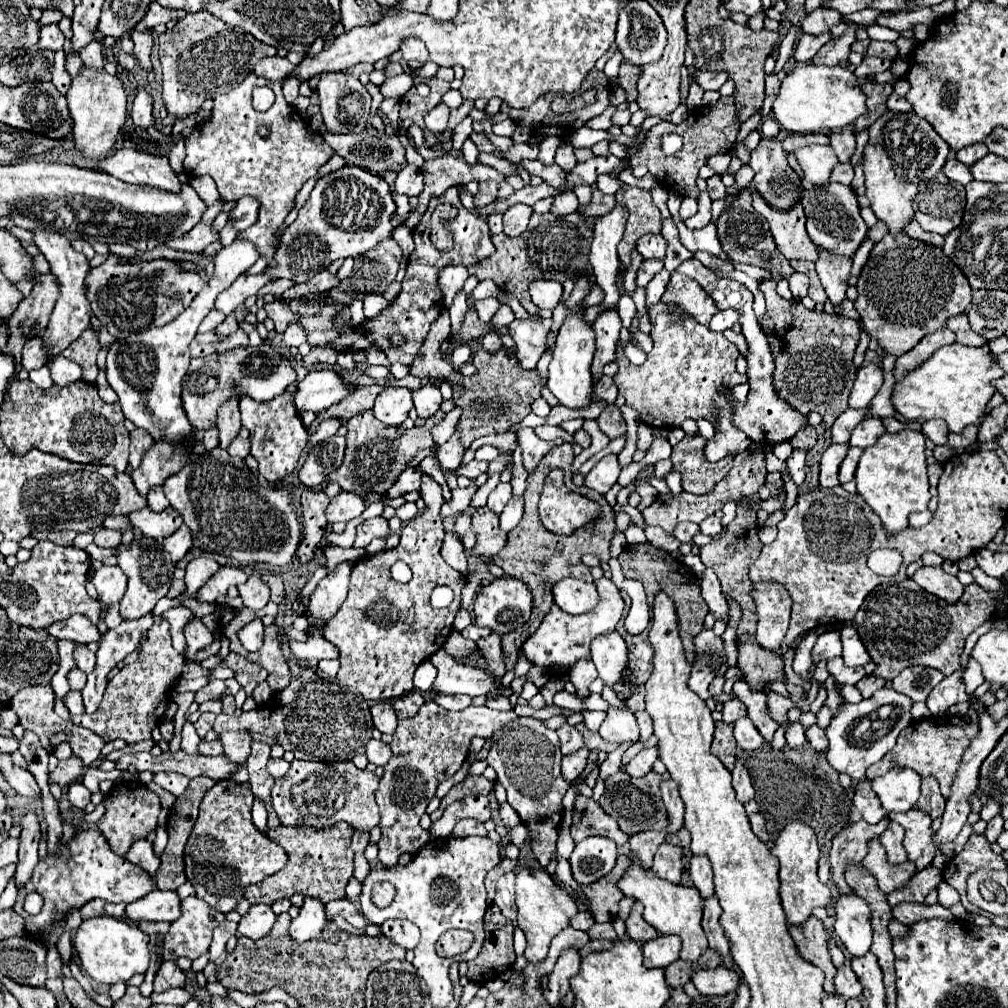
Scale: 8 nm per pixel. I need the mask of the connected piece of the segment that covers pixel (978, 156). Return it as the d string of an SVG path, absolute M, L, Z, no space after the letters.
M977 143L977 145L969 145L969 147L961 149L961 151L957 151L957 159L959 159L961 163L965 163L967 167L971 167L971 165L975 165L977 161L981 161L987 153L989 153L989 149L985 147L985 143Z

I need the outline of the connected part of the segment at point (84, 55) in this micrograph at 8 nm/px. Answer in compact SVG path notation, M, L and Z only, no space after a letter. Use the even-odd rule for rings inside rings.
M91 42L87 47L81 49L80 57L85 65L96 67L98 72L104 69L101 45L99 43Z

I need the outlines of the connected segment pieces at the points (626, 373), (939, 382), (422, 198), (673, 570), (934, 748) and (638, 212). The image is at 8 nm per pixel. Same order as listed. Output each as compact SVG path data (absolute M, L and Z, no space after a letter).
M655 303L647 309L649 321L653 325L651 339L653 351L647 355L643 365L629 363L623 357L623 349L617 347L615 363L619 365L617 375L613 377L619 393L627 399L627 405L639 411L639 417L645 425L657 427L679 427L683 419L705 418L713 425L715 437L703 447L707 461L715 463L727 455L739 455L749 447L749 437L733 425L733 405L721 393L721 389L731 389L737 383L745 383L747 377L739 375L735 361L739 357L737 345L727 341L721 333L711 331L707 325L697 323L689 313L685 313L675 303Z
M959 343L941 347L925 365L897 383L893 393L893 405L905 419L943 419L953 433L963 433L969 425L981 425L985 419L985 407L993 397L995 379L1003 377L997 357L987 349L965 347Z
M455 149L447 151L443 157L429 159L421 173L425 177L425 189L419 195L419 207L417 207L415 215L411 215L405 221L405 225L411 229L419 223L417 219L425 213L425 209L433 197L439 197L449 187L465 185L471 181L471 165L463 159L463 153L455 151Z
M649 541L639 543L639 545L627 545L623 549L623 553L619 555L619 563L623 569L623 575L629 579L637 579L643 583L645 593L649 597L649 605L655 597L655 593L665 591L669 597L673 597L675 605L677 605L677 615L679 615L679 633L683 639L683 649L689 661L693 661L695 653L693 653L693 637L703 629L703 621L705 615L709 613L707 603L703 601L701 593L699 593L699 583L697 577L687 569L687 565L683 565L681 561L675 561L669 557L667 551L653 547Z
M943 715L943 717L929 717L923 721L913 721L909 727L901 731L897 745L891 749L891 753L887 753L879 763L867 769L867 779L885 775L891 767L909 767L917 771L921 777L935 775L942 795L949 797L955 773L961 765L961 757L965 749L971 745L971 741L977 737L977 733L979 733L979 725L971 721L969 717Z
M623 187L615 197L617 203L629 211L625 237L619 243L619 259L627 269L631 265L631 253L637 249L637 241L647 233L661 233L661 213L653 205L649 189Z

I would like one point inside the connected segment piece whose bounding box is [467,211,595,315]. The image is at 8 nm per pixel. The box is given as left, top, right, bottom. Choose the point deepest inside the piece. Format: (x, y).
(552, 247)

